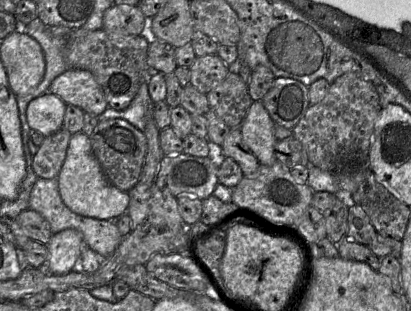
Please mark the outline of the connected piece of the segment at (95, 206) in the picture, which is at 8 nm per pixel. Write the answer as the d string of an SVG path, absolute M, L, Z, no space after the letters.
M82 131L71 135L57 180L62 201L76 214L99 220L116 220L127 212L129 193L118 189L109 182L93 155L89 136Z

